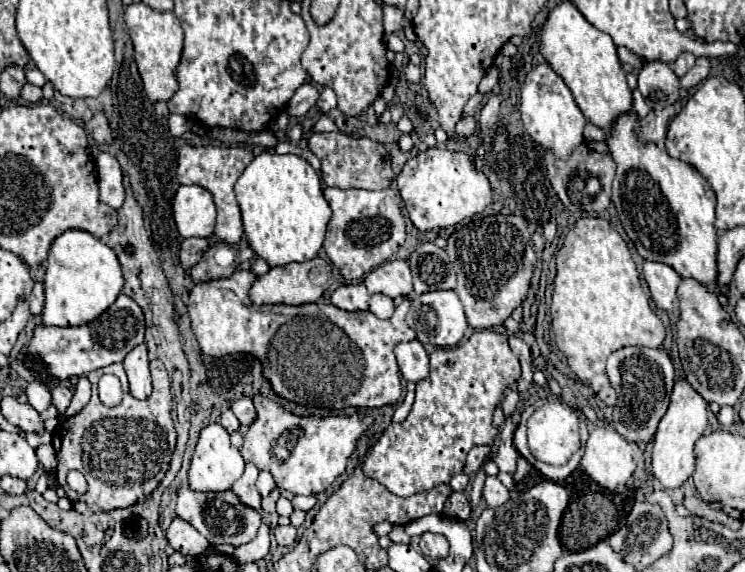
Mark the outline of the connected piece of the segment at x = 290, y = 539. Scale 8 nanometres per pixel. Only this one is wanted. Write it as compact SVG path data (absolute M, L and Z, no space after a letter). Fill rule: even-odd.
M276 525L274 527L274 537L276 537L280 547L290 547L296 541L296 527L292 527L292 525L286 525L286 527Z

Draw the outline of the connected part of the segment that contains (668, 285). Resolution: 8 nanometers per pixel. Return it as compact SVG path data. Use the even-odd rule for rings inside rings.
M650 261L644 263L642 273L650 287L650 295L652 295L652 301L656 303L656 307L664 309L668 313L678 311L676 289L678 289L678 283L682 281L680 275L664 263L650 263Z

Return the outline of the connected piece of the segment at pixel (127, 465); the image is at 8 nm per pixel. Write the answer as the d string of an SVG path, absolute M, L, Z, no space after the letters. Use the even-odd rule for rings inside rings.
M160 359L150 361L152 385L154 391L148 399L134 399L128 391L128 379L122 363L114 363L96 371L90 371L86 377L92 383L90 403L76 413L74 417L64 419L54 431L54 449L58 459L58 483L64 487L70 501L84 501L90 511L102 513L110 509L130 507L144 501L162 481L168 471L174 445L176 429L172 423L172 395L170 395L170 377ZM104 373L114 373L122 381L124 399L118 407L106 407L98 399L96 383ZM78 469L88 481L88 493L78 495L66 483L68 471Z

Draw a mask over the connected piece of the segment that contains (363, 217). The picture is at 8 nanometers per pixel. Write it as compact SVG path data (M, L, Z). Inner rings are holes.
M326 187L324 199L332 207L332 219L328 223L328 235L324 237L324 249L348 283L358 283L374 267L396 257L400 245L406 239L406 221L400 207L400 195L392 187L380 191L342 191L336 187Z

